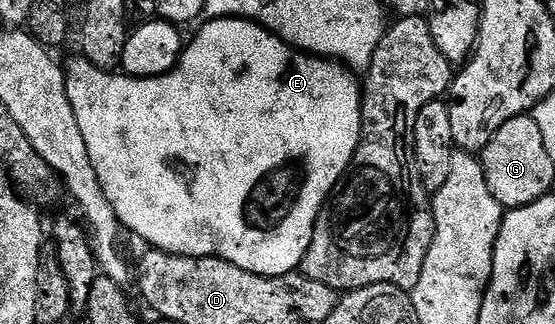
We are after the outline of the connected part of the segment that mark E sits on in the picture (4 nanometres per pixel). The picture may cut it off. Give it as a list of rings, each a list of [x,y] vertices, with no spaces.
[[[223,16],[206,19],[201,26],[194,34],[193,41],[184,45],[177,65],[163,76],[139,77],[116,71],[105,72],[109,70],[88,58],[76,58],[69,65],[66,63],[63,71],[67,98],[71,102],[75,122],[79,124],[79,134],[83,136],[101,192],[126,233],[134,232],[139,239],[149,243],[146,245],[150,249],[158,252],[180,256],[218,256],[220,260],[231,262],[257,276],[282,276],[300,269],[301,259],[309,249],[317,216],[333,193],[333,187],[351,167],[353,151],[361,140],[362,85],[353,81],[354,73],[350,69],[332,60],[290,48],[254,20]]]

